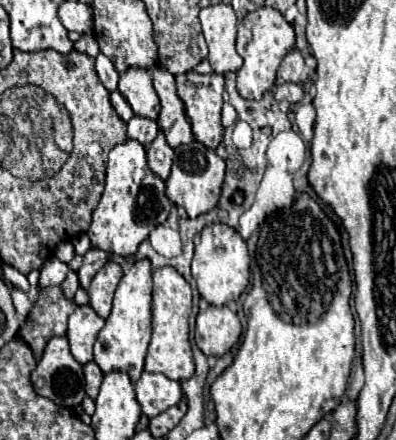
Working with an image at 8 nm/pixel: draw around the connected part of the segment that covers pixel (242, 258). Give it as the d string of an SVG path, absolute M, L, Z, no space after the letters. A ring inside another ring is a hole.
M223 223L207 225L199 239L195 241L195 257L193 257L193 279L201 297L213 307L225 307L231 301L237 301L239 295L249 285L249 251L243 237Z

